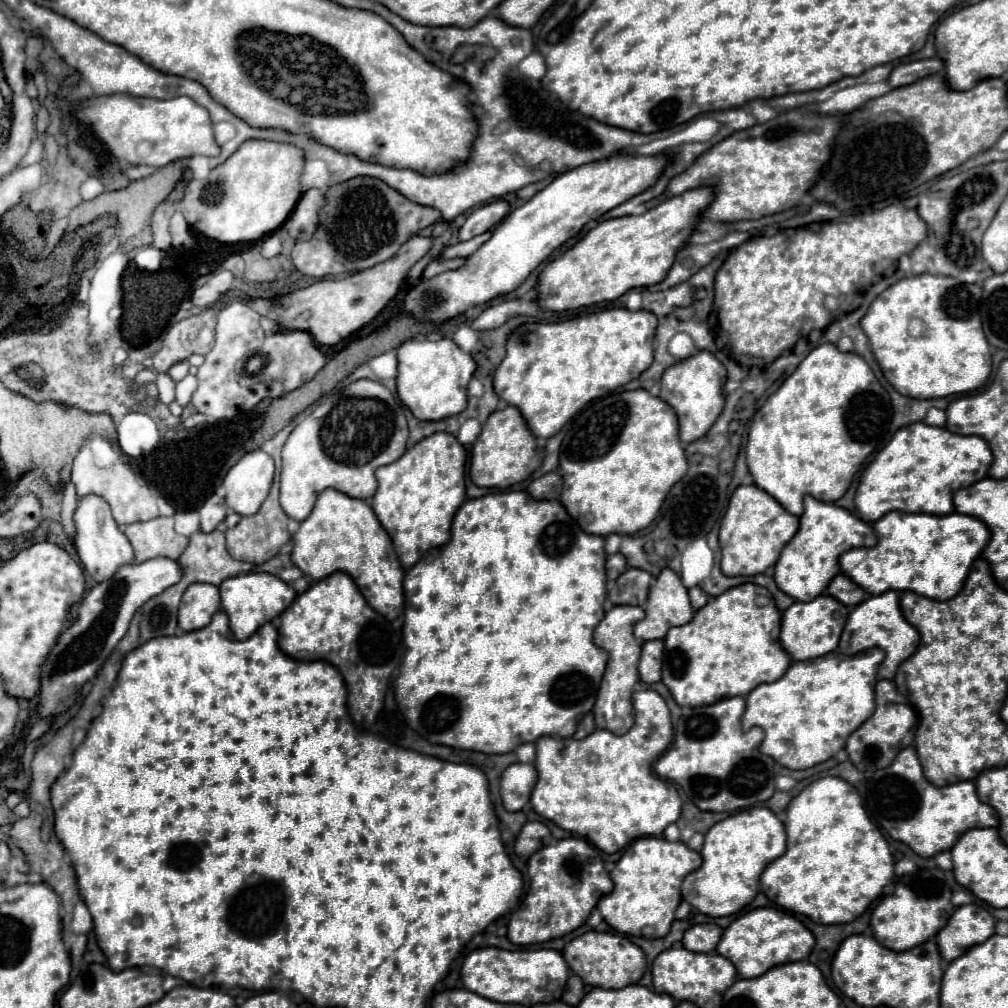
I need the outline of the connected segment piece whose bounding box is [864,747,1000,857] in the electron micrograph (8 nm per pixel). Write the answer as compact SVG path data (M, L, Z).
M904 747L898 757L894 759L894 763L886 769L878 769L870 775L868 785L866 785L866 797L864 797L864 805L866 811L870 813L870 819L882 827L890 837L910 845L920 857L934 857L942 851L948 851L954 847L954 843L958 841L958 837L962 833L966 833L968 829L986 829L986 827L998 827L1000 819L994 807L982 803L978 799L976 793L976 785L974 781L958 781L954 785L946 785L946 787L934 787L922 773L922 765L918 761L916 749L914 747Z

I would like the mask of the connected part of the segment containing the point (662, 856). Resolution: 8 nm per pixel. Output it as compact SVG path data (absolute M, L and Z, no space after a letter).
M640 837L626 847L620 861L612 869L614 889L602 901L598 909L606 923L620 933L660 939L670 931L676 907L680 905L680 887L688 873L702 865L698 851L692 851L682 841L668 841L664 837Z

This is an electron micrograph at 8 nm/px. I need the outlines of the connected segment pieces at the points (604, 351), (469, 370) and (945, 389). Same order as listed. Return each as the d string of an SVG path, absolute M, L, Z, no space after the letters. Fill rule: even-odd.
M624 307L606 309L586 317L574 317L562 323L526 323L518 327L506 345L506 357L494 373L494 391L506 403L518 407L526 419L530 431L536 437L556 435L586 403L604 397L606 393L626 385L640 377L652 365L652 341L658 327L658 319L650 311L628 311Z
M452 339L438 341L406 341L398 349L398 397L422 421L440 421L466 409L468 381L476 371L476 361L470 353L462 351Z
M922 273L890 285L872 301L860 325L872 345L884 377L898 393L914 399L934 399L970 393L986 385L992 371L992 349L982 333L982 319L978 311L980 297L980 285L968 285L954 277Z

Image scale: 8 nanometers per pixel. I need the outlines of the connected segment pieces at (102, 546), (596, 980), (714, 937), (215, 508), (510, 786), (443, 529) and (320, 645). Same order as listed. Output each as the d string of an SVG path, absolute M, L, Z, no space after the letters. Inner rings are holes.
M102 497L80 499L76 513L74 513L74 521L76 521L76 537L74 537L76 551L80 555L84 569L90 573L90 577L96 583L108 581L122 565L134 563L132 545L126 539L126 535L118 529L118 525L114 525L114 517L110 513L110 507L106 505L106 501L102 501Z
M586 931L584 935L566 943L562 955L570 969L586 983L604 989L622 989L626 985L638 983L646 971L644 951L634 945L626 935L620 933L602 933L602 931Z
M702 923L702 925L692 925L686 933L684 933L684 947L686 949L694 949L698 953L712 953L720 941L722 929L714 923Z
M212 495L206 505L202 505L200 509L200 525L202 525L202 533L212 533L218 523L224 521L224 517L228 515L228 507L224 503L224 499L220 495Z
M532 763L510 765L502 773L502 781L500 781L500 795L506 811L520 811L528 803L536 781L538 781L538 773Z
M434 433L410 447L398 461L376 471L378 491L372 509L392 537L394 549L405 569L416 564L428 549L448 543L452 517L466 499L464 465L464 445L450 433Z
M342 571L332 573L330 577L316 581L312 587L308 587L308 591L298 595L292 601L292 605L280 613L278 633L280 633L278 645L286 655L300 659L300 661L322 659L322 661L328 661L334 667L338 667L338 671L344 675L344 681L348 687L348 711L358 727L368 729L376 721L376 715L380 713L382 703L384 703L384 693L386 693L390 675L394 673L394 669L400 665L400 661L404 657L404 643L402 643L400 635L394 633L390 623L366 603L366 599L358 591L358 587L354 585L350 575L346 575Z

